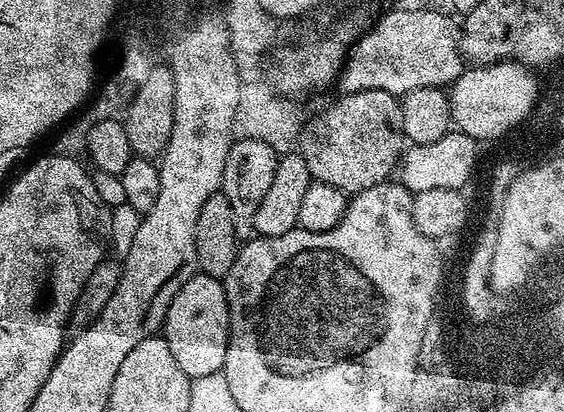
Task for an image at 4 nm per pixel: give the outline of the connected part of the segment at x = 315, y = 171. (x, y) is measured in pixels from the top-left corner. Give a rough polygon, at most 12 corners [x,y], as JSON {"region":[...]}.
{"region":[[339,96],[298,131],[315,182],[348,196],[392,177],[399,102]]}

